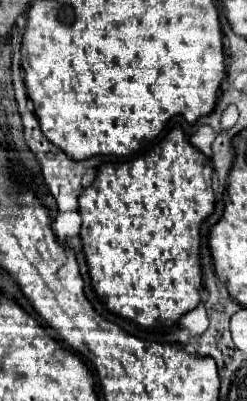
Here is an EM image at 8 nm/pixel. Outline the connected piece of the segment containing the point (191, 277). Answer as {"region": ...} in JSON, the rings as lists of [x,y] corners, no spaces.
{"region":[[[172,128],[164,140],[146,154],[114,166],[102,164],[94,182],[80,194],[80,238],[92,286],[110,312],[150,328],[156,326],[158,320],[170,326],[178,322],[184,312],[198,306],[198,290],[202,288],[200,222],[212,214],[214,208],[214,168],[208,162],[210,160],[188,142],[182,128]]]}

